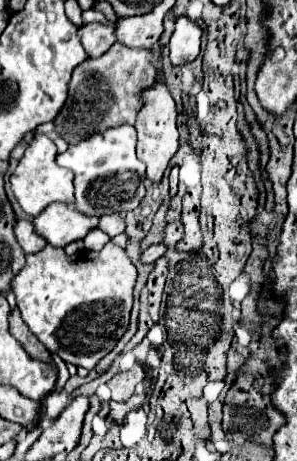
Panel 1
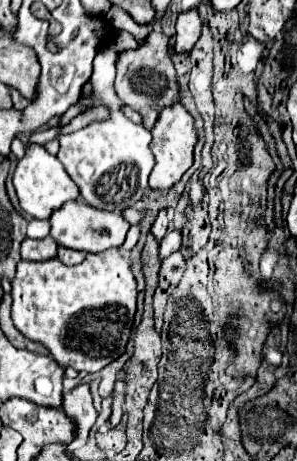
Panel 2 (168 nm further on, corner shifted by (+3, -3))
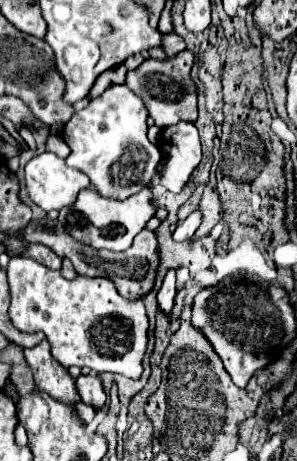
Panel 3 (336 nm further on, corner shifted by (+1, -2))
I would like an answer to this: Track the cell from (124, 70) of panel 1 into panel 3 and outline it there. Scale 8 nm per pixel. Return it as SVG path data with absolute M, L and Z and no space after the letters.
M183 50L177 56L165 58L165 60L147 58L147 60L143 60L143 64L139 68L127 72L125 84L141 100L145 100L149 116L155 120L155 126L171 126L171 124L177 124L179 120L195 122L195 118L197 118L197 86L189 78L193 60L195 60L193 54L189 50Z

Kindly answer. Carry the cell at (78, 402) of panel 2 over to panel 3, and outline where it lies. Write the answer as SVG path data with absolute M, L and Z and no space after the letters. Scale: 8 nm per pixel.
M81 374L77 380L77 392L81 396L81 402L89 404L95 408L95 412L99 412L105 404L105 392L101 386L101 378L97 374Z

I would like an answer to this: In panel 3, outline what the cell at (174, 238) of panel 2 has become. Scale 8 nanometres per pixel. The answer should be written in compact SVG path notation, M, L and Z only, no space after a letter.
M195 210L195 212L189 214L183 222L177 224L177 228L175 228L175 232L173 232L173 240L175 240L175 242L185 242L185 240L189 240L189 238L193 236L193 232L199 228L199 224L201 224L201 212Z

